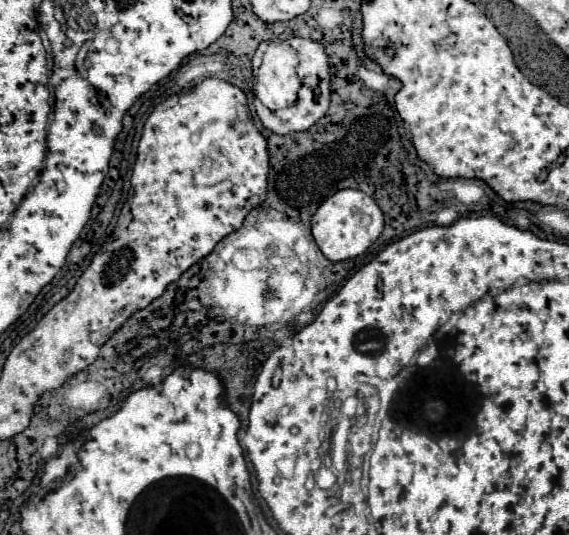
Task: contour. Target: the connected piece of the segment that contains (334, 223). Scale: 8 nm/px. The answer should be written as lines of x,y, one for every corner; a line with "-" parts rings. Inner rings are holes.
340,190
322,202
318,212
312,216
312,236
322,254
332,260
348,260
364,254
382,234
384,214
374,198
360,190

